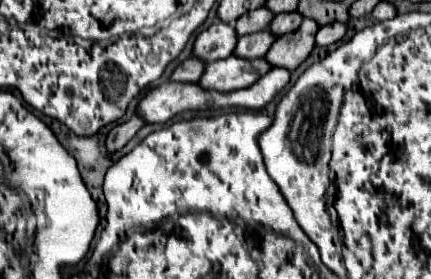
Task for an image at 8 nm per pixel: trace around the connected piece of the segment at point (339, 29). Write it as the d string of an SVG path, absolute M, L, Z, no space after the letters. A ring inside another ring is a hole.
M326 24L326 26L320 26L320 30L316 32L316 46L330 46L334 42L338 42L346 32L346 26L344 24Z

